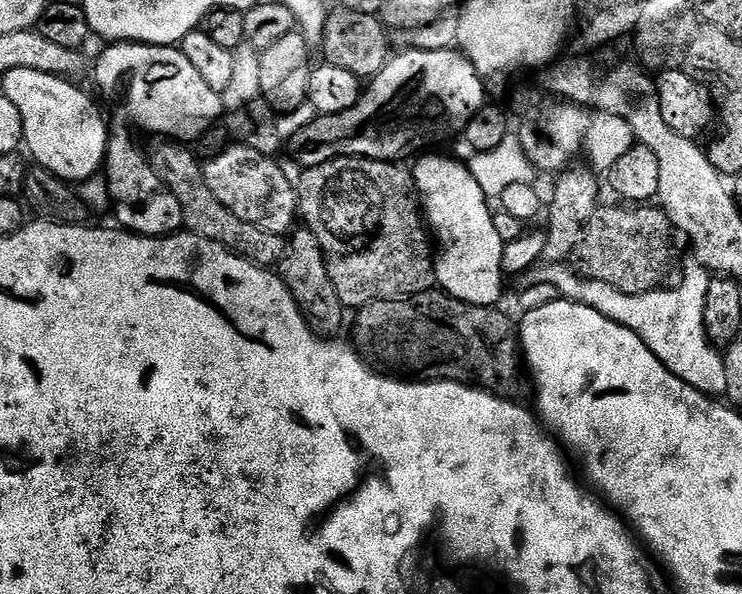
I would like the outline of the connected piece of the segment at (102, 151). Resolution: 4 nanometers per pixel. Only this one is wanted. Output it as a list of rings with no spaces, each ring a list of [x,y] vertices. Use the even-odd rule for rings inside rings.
[[[10,70],[3,73],[4,88],[2,94],[14,106],[18,106],[18,114],[24,127],[23,143],[28,144],[28,152],[39,167],[45,168],[52,175],[65,182],[83,182],[97,175],[105,167],[108,154],[110,131],[104,125],[104,116],[100,108],[80,88],[75,88],[71,79],[63,76],[51,76],[42,70]]]

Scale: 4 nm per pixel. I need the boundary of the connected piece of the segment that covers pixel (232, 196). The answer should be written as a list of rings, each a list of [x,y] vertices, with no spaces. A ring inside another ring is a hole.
[[[237,143],[203,165],[204,184],[242,222],[250,222],[270,234],[283,237],[298,220],[298,192],[271,156]]]

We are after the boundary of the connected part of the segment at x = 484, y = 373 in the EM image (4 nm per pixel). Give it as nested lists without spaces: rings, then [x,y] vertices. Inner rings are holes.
[[[443,290],[407,296],[405,300],[375,300],[363,304],[355,313],[356,325],[351,339],[369,368],[393,378],[407,378],[413,382],[453,380],[482,388],[505,398],[515,397],[522,372],[522,349],[517,325],[499,307],[474,306],[448,295]]]

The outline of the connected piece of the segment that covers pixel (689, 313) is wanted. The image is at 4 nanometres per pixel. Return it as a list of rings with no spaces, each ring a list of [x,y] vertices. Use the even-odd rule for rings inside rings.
[[[695,262],[689,264],[689,268],[685,270],[684,277],[681,278],[680,285],[677,288],[664,286],[655,292],[643,292],[637,296],[622,294],[622,290],[614,290],[614,286],[610,286],[606,282],[592,280],[589,276],[581,276],[575,267],[569,266],[567,263],[537,263],[535,268],[519,277],[519,287],[525,289],[530,286],[542,286],[543,284],[554,286],[563,299],[573,300],[575,304],[581,304],[582,306],[590,306],[590,310],[598,310],[598,314],[602,314],[606,318],[626,326],[634,334],[638,334],[638,338],[642,338],[642,342],[646,342],[646,346],[651,352],[660,357],[660,361],[678,379],[685,380],[692,387],[697,388],[699,392],[705,394],[716,394],[716,391],[724,394],[726,393],[726,370],[722,366],[722,356],[714,347],[712,341],[708,339],[704,329],[704,307],[706,306],[706,290],[708,289],[710,273],[708,269],[701,268]]]

